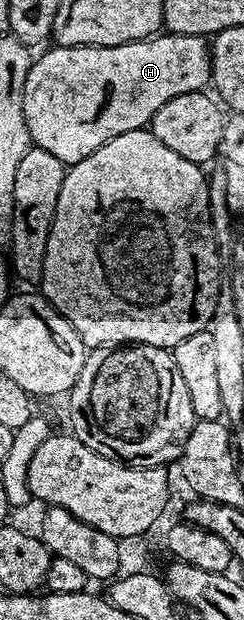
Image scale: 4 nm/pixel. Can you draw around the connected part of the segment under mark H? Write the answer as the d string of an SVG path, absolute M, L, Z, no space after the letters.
M161 32L142 42L118 46L54 45L52 49L29 67L21 93L23 120L27 124L30 143L51 152L51 156L66 164L91 156L91 152L115 140L115 136L123 136L123 132L146 129L155 112L159 112L167 100L187 92L204 91L213 76L211 46L200 34Z

